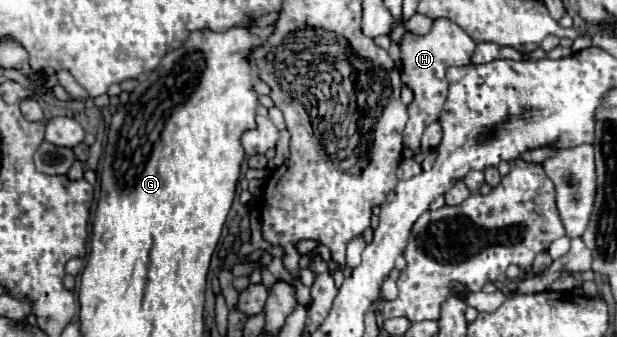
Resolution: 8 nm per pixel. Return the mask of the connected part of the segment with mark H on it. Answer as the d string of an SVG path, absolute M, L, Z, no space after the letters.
M438 18L434 20L434 26L426 36L416 36L412 32L406 32L400 44L400 52L402 52L402 64L404 64L402 82L414 90L414 102L408 106L410 120L406 124L402 138L404 138L404 146L408 146L410 150L418 150L424 128L438 120L438 114L444 106L444 100L448 94L444 72L448 66L462 66L470 62L472 38L466 32L462 32L458 24L446 18Z

